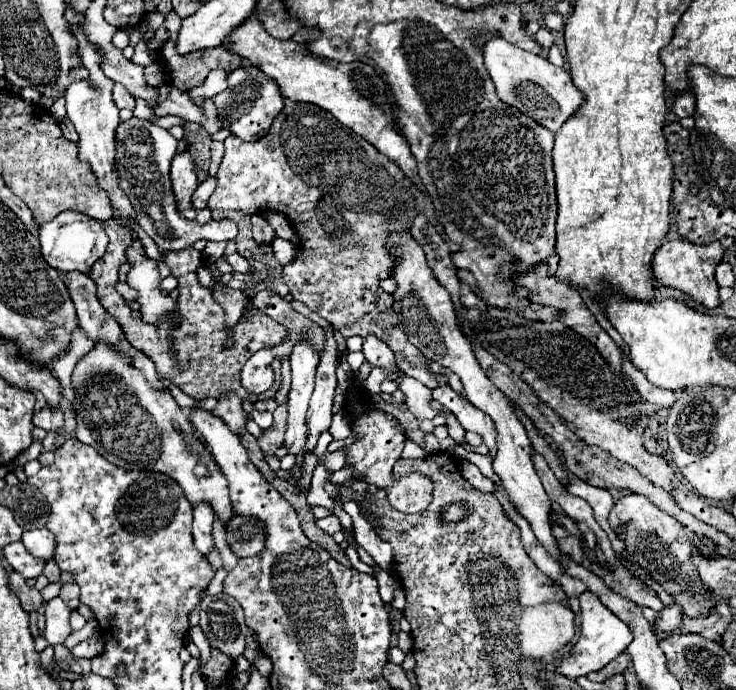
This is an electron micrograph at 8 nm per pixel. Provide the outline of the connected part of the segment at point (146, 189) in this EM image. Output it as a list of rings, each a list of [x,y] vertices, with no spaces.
[[[132,117],[116,129],[116,161],[120,173],[120,187],[128,193],[132,205],[136,205],[140,227],[154,239],[160,251],[180,251],[192,247],[196,241],[230,241],[236,237],[236,225],[228,219],[210,221],[208,225],[198,225],[198,221],[188,221],[180,217],[176,209],[176,199],[172,197],[170,185],[170,163],[176,155],[176,139],[154,125],[152,121],[140,121]]]

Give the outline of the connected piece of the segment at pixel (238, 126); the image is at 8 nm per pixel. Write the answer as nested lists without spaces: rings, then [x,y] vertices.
[[[244,65],[238,67],[228,75],[228,87],[212,97],[218,117],[222,123],[222,129],[228,129],[234,137],[242,141],[256,141],[258,137],[264,137],[274,121],[274,117],[282,111],[284,107],[284,97],[280,95],[278,83],[264,75],[258,67],[254,65]]]

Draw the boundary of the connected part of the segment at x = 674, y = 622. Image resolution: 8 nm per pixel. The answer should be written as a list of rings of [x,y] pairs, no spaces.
[[[672,603],[670,607],[664,607],[660,611],[660,619],[654,627],[662,629],[662,631],[674,631],[682,619],[684,619],[684,615],[680,615],[680,609],[676,609],[676,605]]]

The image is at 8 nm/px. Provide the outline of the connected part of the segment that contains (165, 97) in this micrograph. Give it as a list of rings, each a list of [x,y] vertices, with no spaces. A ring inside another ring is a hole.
[[[170,83],[158,87],[158,101],[152,107],[152,111],[156,117],[178,115],[184,121],[194,121],[194,123],[204,121],[204,111],[190,101],[188,93],[180,91],[178,87],[172,87]]]

